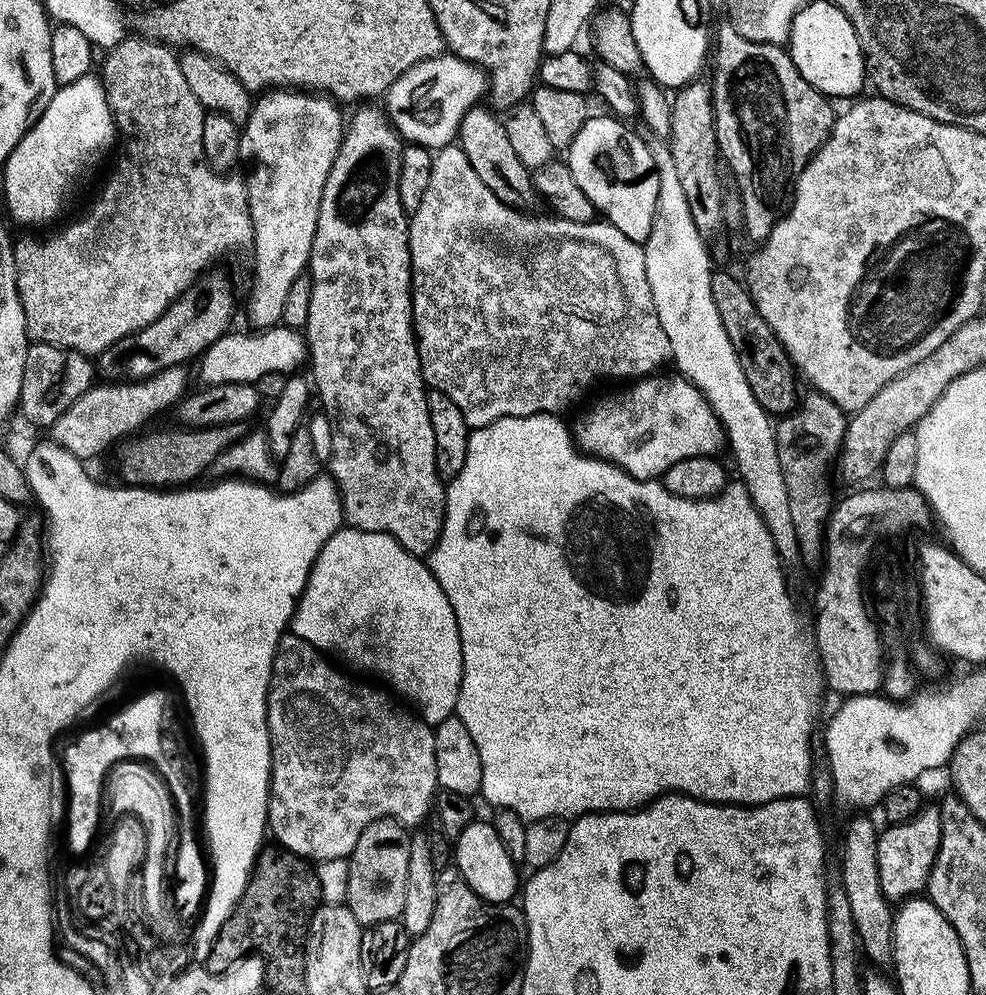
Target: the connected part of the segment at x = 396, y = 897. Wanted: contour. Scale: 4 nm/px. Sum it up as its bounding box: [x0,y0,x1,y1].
[346,817,412,926]

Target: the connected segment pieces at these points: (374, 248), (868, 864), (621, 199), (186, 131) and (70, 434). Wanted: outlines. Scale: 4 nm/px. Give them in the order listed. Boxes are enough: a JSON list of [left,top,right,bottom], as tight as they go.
[[306,106,446,558],[838,814,894,965],[566,114,659,242],[12,34,252,358],[50,367,188,462]]

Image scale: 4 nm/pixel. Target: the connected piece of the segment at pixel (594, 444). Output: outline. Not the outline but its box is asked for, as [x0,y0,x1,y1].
[574,374,726,480]

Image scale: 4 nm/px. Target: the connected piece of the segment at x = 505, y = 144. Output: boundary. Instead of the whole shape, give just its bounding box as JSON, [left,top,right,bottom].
[458,106,538,210]

